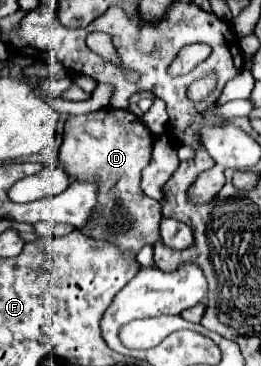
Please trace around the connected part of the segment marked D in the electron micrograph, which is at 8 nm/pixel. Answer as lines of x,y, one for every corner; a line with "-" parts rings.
100,109
90,115
68,117
60,147
60,165
72,179
94,181
100,187
98,209
82,233
112,241
134,253
160,239
158,223
162,219
162,205
146,197
140,189
142,169
150,163
150,153
152,133
144,127
140,117
130,111

